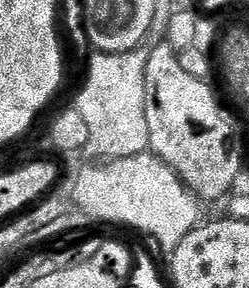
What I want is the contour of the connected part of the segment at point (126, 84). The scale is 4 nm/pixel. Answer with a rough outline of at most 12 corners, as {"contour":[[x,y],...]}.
{"contour":[[149,49],[93,55],[78,107],[105,161],[149,151]]}

